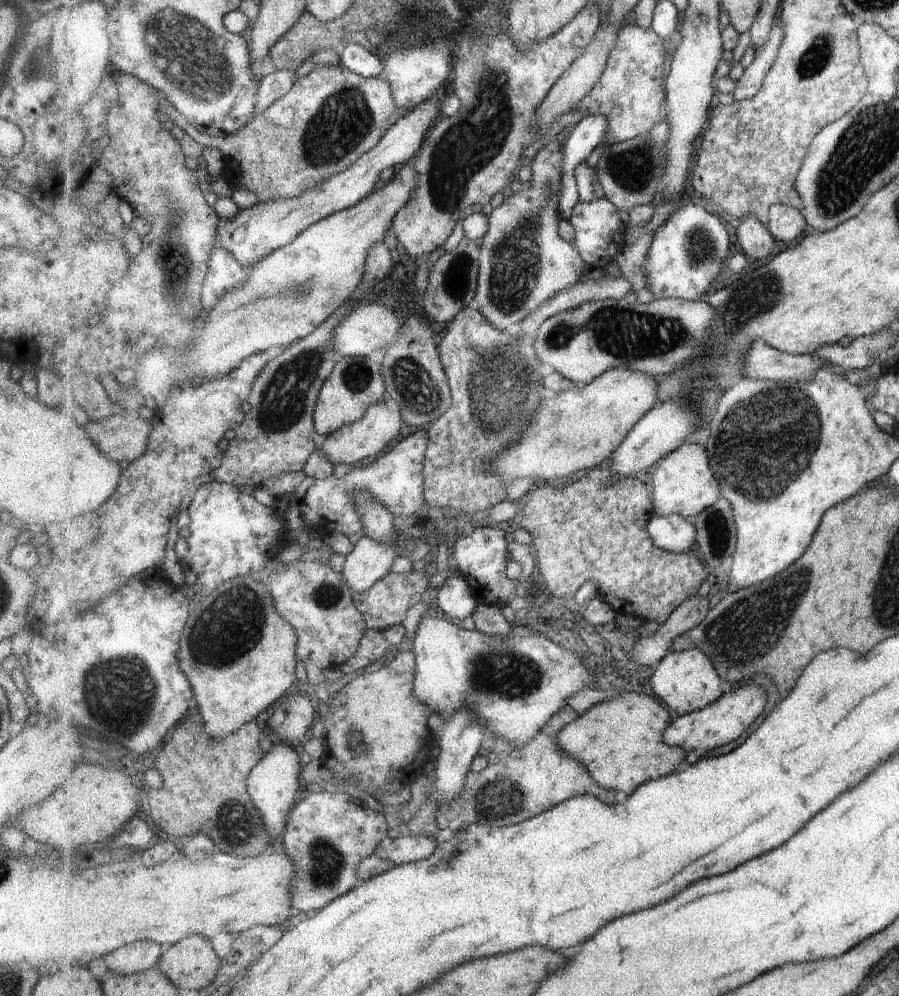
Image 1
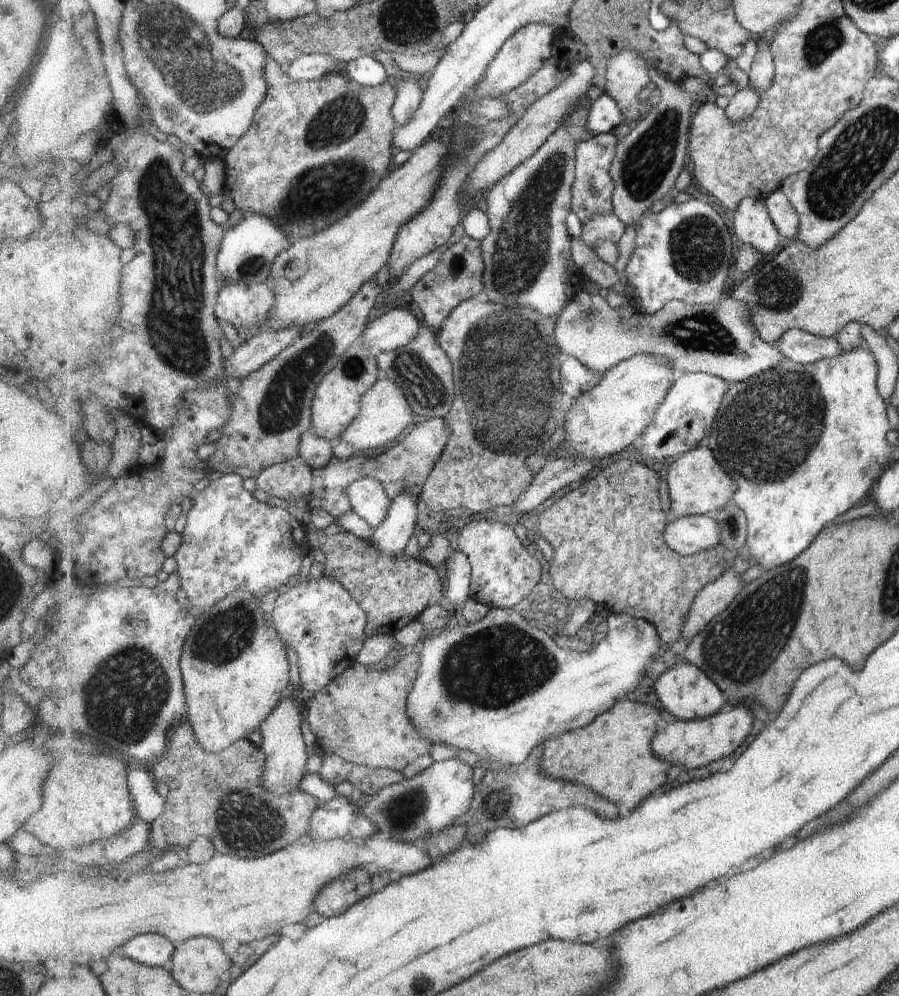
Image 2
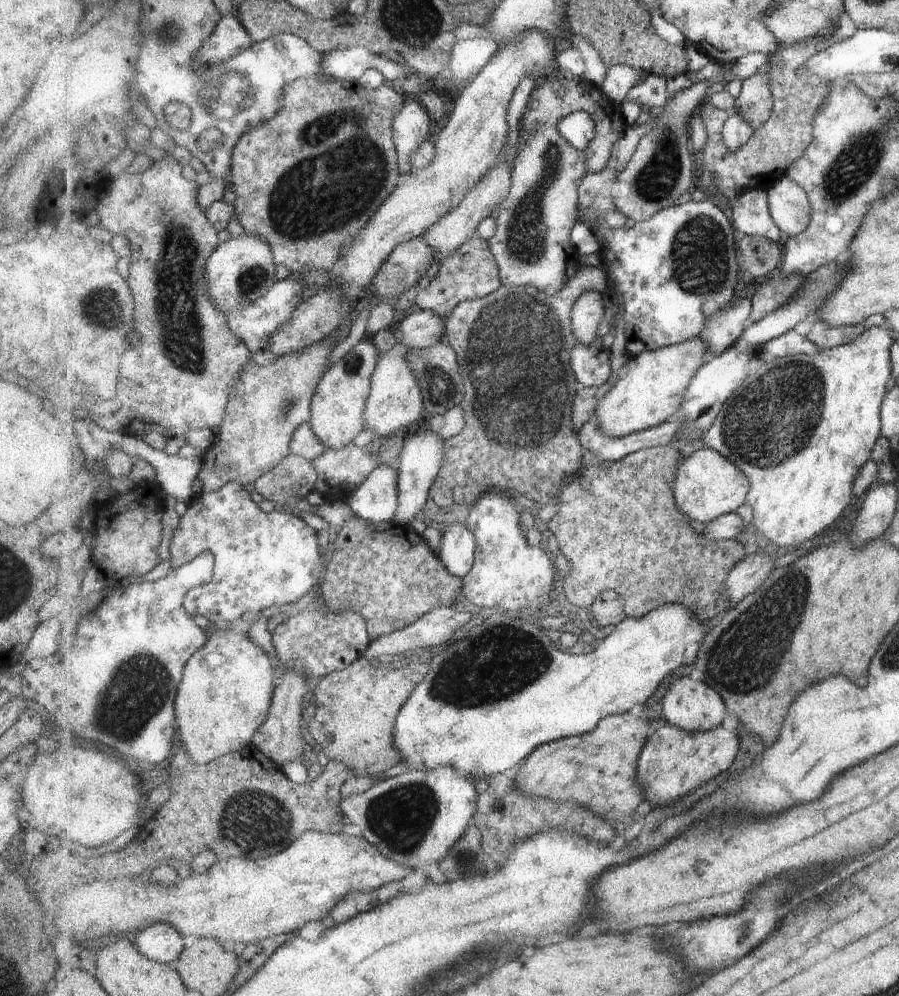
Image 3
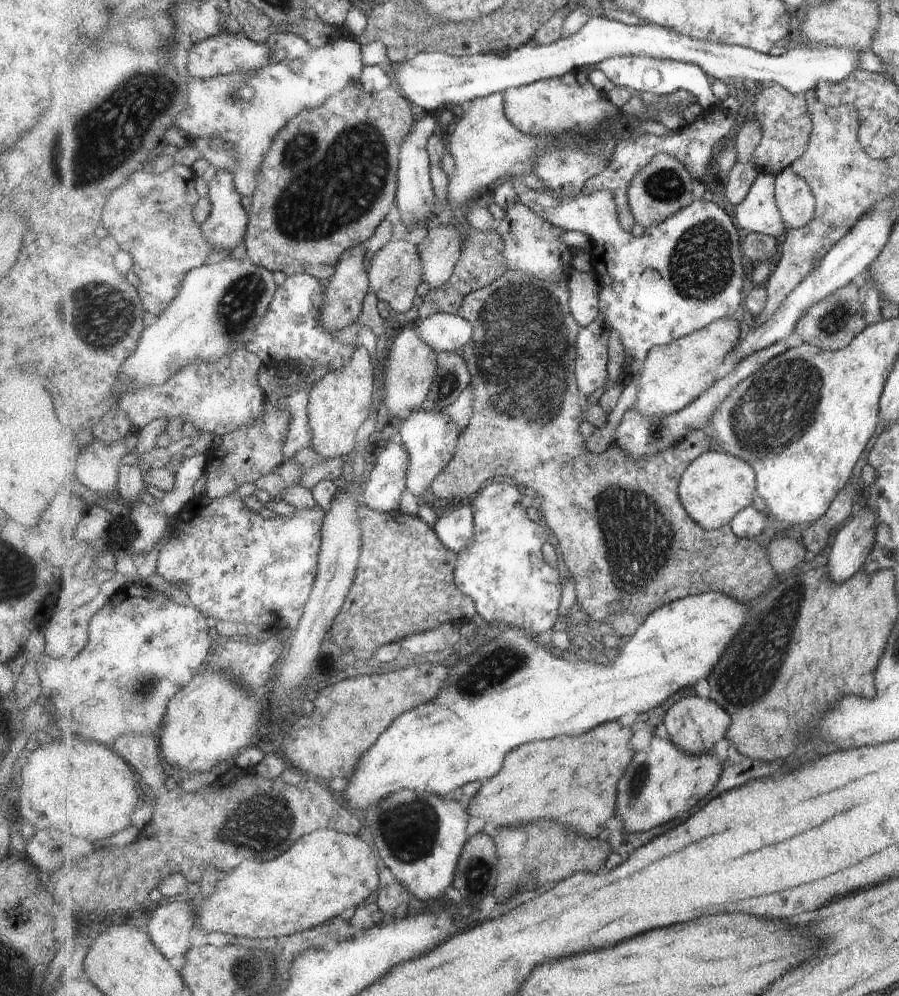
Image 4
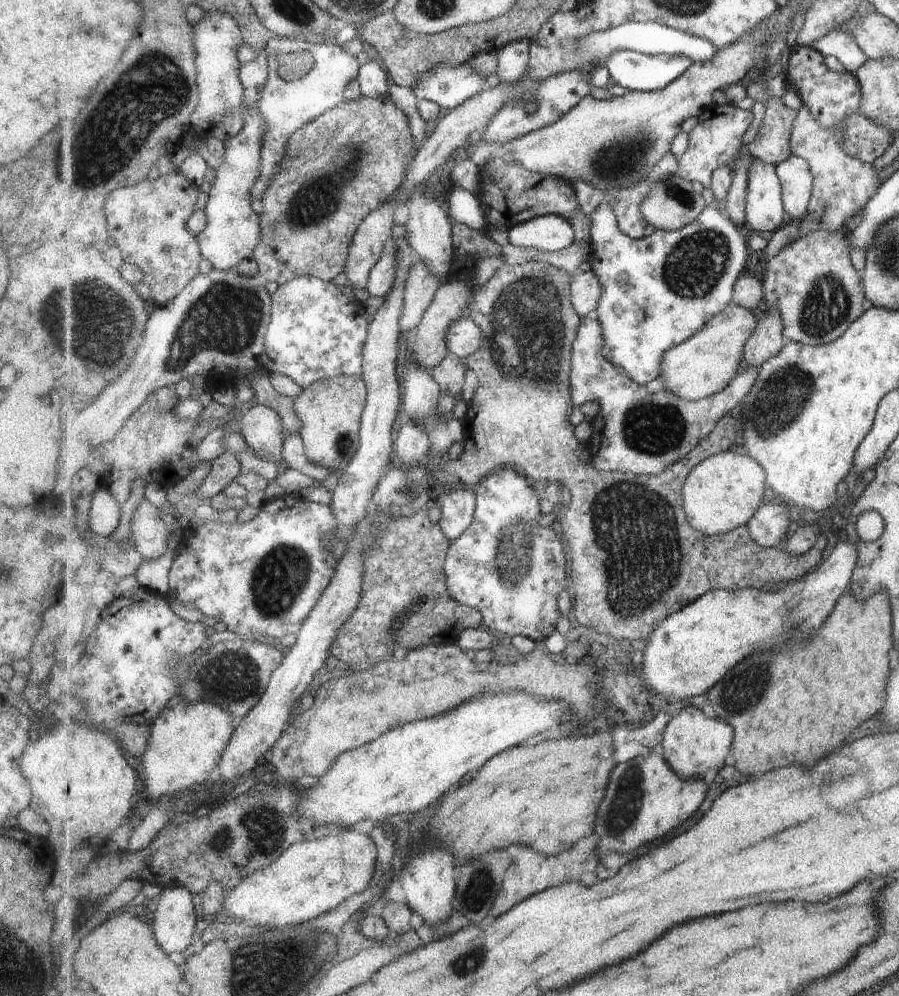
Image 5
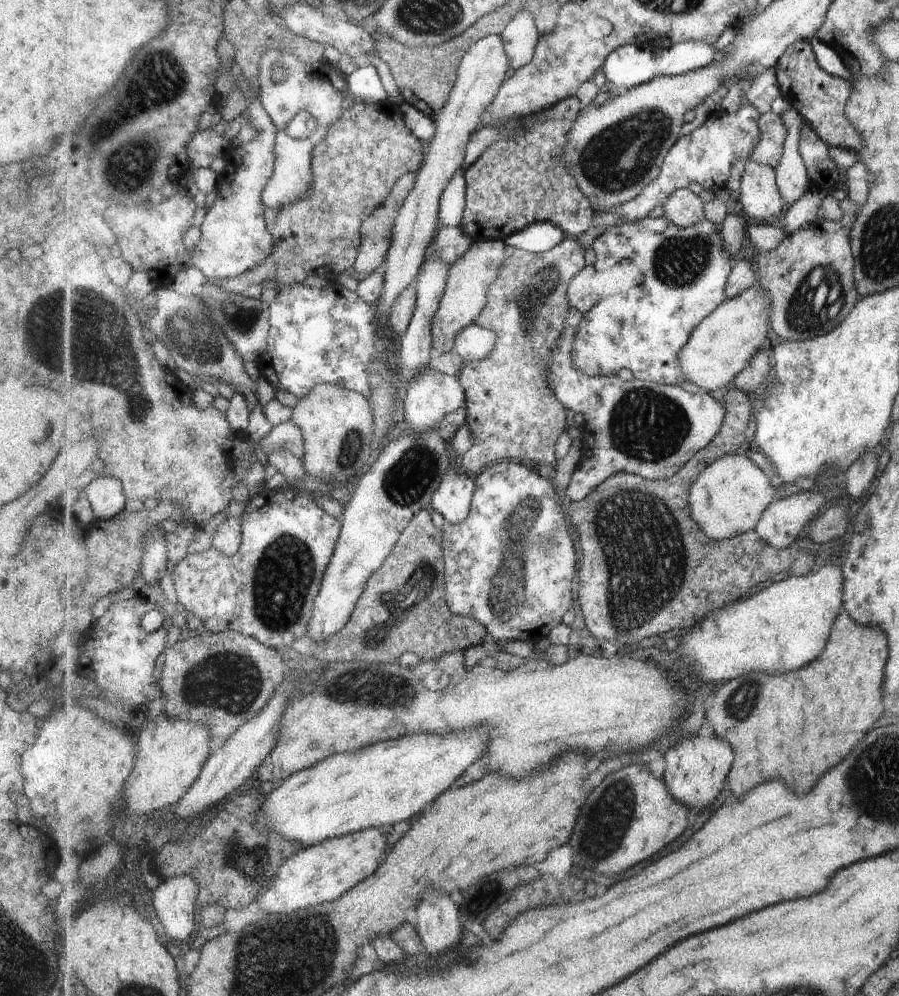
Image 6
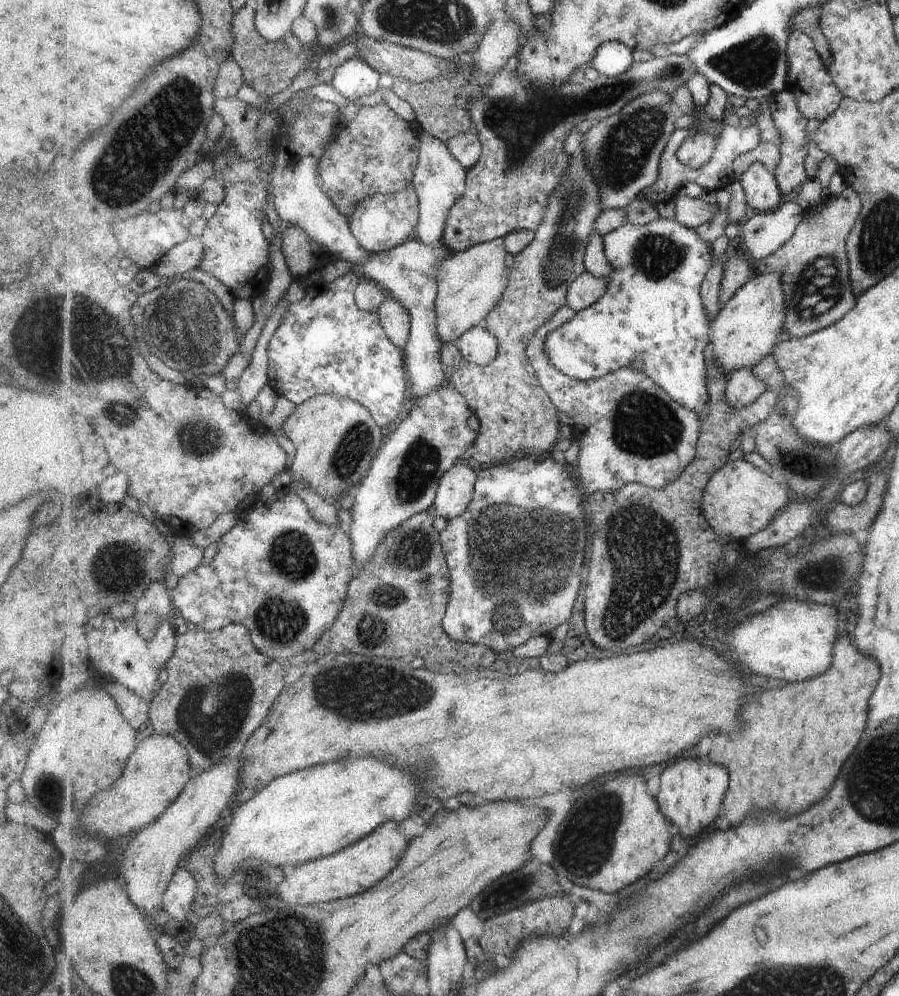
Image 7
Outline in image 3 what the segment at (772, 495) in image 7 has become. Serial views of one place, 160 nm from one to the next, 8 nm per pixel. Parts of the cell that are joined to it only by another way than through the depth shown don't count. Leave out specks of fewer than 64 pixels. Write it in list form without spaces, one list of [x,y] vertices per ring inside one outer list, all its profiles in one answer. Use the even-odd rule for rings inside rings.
[[[709,447],[695,451],[679,466],[675,486],[676,502],[697,526],[737,513],[746,503],[752,484],[749,477],[726,456]]]

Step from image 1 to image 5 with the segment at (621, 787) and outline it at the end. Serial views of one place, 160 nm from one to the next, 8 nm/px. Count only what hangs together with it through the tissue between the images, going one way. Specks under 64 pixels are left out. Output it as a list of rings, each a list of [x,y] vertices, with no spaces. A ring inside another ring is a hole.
[[[601,732],[599,736],[555,738],[533,748],[519,746],[508,749],[489,760],[468,784],[443,797],[437,808],[437,816],[433,816],[429,824],[429,836],[439,840],[441,846],[447,848],[453,856],[465,860],[479,860],[487,852],[507,848],[507,844],[511,844],[509,847],[524,845],[536,849],[545,857],[560,856],[563,851],[572,849],[581,838],[594,834],[593,822],[597,808],[605,796],[605,788],[613,770],[611,744],[611,734]]]

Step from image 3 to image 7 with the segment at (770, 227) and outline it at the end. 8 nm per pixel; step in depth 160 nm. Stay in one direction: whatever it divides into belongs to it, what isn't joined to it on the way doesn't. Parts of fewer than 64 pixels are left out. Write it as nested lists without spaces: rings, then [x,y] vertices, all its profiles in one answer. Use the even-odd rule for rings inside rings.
[[[755,162],[745,172],[740,183],[746,194],[750,213],[773,212],[781,206],[783,192],[774,174],[761,162]]]

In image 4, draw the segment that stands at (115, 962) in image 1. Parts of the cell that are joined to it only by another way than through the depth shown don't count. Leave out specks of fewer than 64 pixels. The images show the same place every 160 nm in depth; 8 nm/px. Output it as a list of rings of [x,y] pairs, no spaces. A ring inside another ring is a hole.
[[[170,902],[150,913],[149,923],[144,930],[157,950],[170,959],[186,956],[191,950],[189,938],[195,925],[190,903]]]

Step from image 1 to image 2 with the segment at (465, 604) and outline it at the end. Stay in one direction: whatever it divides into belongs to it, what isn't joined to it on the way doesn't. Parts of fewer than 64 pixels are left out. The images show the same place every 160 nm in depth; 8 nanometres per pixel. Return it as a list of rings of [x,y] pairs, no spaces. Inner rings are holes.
[[[457,550],[451,552],[445,563],[448,585],[444,604],[457,612],[471,598],[472,566],[468,556]]]

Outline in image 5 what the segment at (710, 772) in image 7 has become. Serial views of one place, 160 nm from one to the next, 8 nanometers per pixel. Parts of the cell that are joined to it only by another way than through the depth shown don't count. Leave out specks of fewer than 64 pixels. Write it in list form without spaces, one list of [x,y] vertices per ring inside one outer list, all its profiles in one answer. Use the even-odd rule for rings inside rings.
[[[685,708],[666,729],[660,750],[663,758],[681,779],[705,778],[710,771],[721,771],[731,760],[733,728],[719,718],[707,718],[697,708]]]

